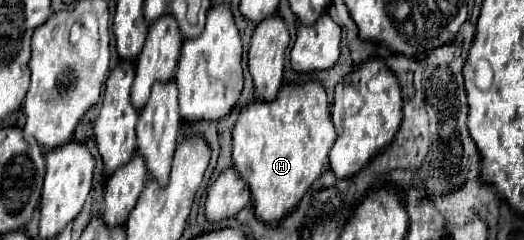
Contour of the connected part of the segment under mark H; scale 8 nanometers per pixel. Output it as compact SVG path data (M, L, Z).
M309 82L305 86L285 84L273 102L253 102L241 110L233 128L233 168L243 180L249 182L253 208L261 222L277 224L301 202L307 188L317 180L317 176L321 176L329 148L335 144L335 134L337 130L331 122L327 94L319 82Z

